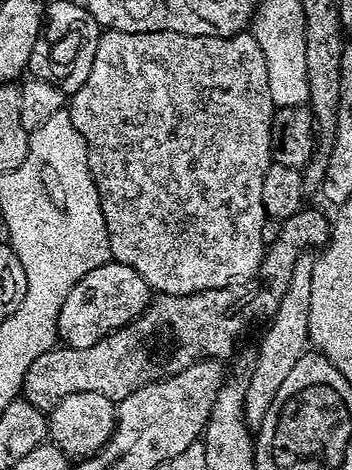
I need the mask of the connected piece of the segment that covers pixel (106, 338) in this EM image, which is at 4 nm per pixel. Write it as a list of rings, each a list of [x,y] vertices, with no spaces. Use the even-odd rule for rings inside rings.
[[[308,209],[297,211],[292,217],[282,222],[279,237],[266,250],[265,257],[261,260],[261,267],[252,280],[253,288],[250,291],[245,291],[242,295],[233,295],[235,293],[233,287],[221,287],[210,291],[200,291],[194,295],[158,294],[137,318],[132,319],[127,326],[120,327],[118,331],[104,335],[99,341],[95,341],[95,345],[87,349],[57,345],[53,350],[43,353],[43,357],[35,357],[31,369],[27,369],[23,398],[44,412],[48,412],[57,400],[71,393],[87,393],[88,391],[103,393],[103,397],[119,401],[143,385],[156,383],[159,379],[166,379],[169,375],[187,369],[199,359],[222,357],[221,355],[227,354],[236,345],[241,330],[252,319],[267,321],[275,313],[275,309],[279,309],[279,301],[283,301],[283,293],[287,293],[291,271],[295,269],[298,257],[313,249],[309,247],[324,248],[329,242],[330,230],[331,219],[328,219],[323,212],[308,211]]]

